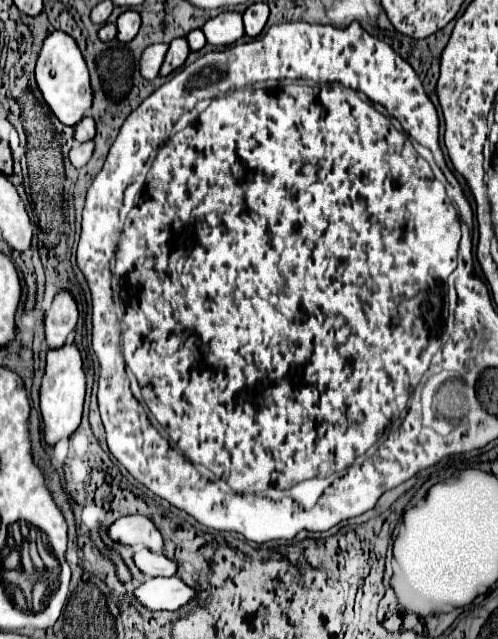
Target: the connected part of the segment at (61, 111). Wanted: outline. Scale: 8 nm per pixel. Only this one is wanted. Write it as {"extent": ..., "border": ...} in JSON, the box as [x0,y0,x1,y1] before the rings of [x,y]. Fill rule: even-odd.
{"extent":[35,31,91,125],"border":[[[53,31],[45,37],[37,67],[35,67],[35,81],[43,95],[43,101],[49,105],[51,113],[63,123],[63,125],[75,125],[81,121],[83,113],[91,107],[91,85],[89,85],[89,73],[87,65],[83,61],[83,55],[75,43],[75,39],[63,31]]]}

